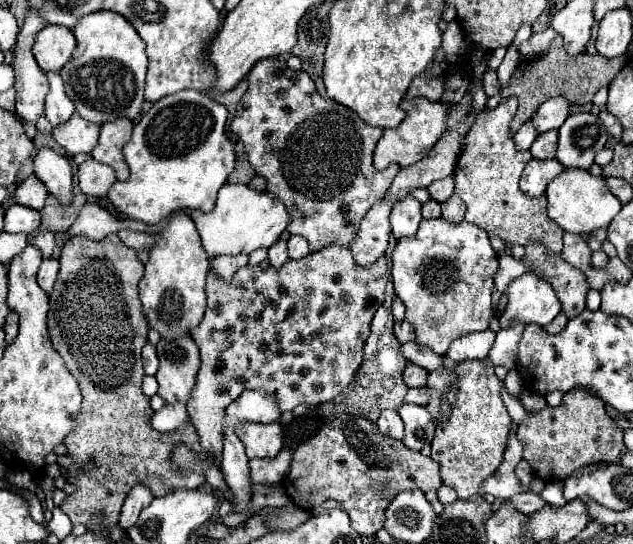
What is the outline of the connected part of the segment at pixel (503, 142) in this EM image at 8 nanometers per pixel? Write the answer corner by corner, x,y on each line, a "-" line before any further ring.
509,98
499,102
495,110
485,110
477,116
477,120
473,122
473,128
465,136
465,148
457,160
455,194
459,194
459,198
467,206
465,220
487,230
489,236
499,236
503,242
507,242
507,246
523,246
527,240
539,240
553,254
561,254
563,230
547,216
547,198
545,196
529,198
519,190
519,178
525,164
531,160
531,152
517,152
513,140
509,138
509,122
515,116
515,110
517,110
517,100

